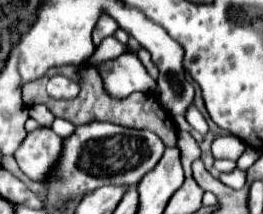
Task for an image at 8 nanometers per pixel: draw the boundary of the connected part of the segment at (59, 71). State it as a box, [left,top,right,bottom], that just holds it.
[21,65,177,145]

